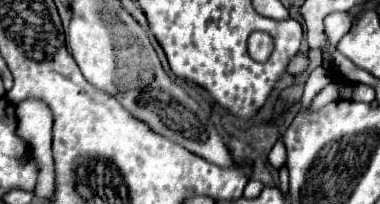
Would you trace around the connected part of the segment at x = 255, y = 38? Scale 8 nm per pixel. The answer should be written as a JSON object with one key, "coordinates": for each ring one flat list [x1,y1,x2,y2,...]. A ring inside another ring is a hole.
{"coordinates":[[254,32,248,38,248,54,256,60,256,62,266,62,268,56,272,52,272,38,264,32]]}

